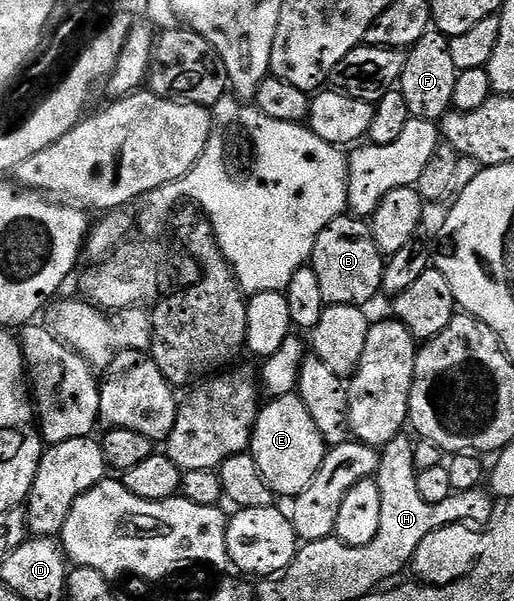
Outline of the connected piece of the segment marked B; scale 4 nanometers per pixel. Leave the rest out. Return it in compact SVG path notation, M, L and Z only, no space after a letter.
M350 213L339 215L317 237L313 245L310 267L317 273L324 304L353 305L366 308L367 302L383 289L383 264L385 256L380 251L371 232L370 222Z

